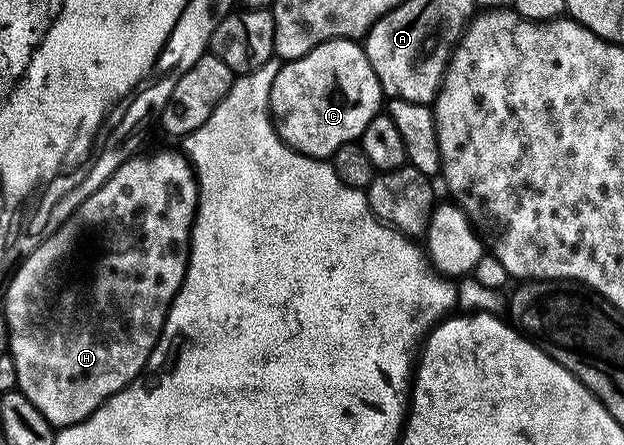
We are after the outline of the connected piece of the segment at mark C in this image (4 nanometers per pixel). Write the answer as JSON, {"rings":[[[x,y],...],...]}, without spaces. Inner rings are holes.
{"rings":[[[335,38],[319,42],[304,58],[281,65],[278,76],[274,76],[268,108],[280,139],[289,148],[328,160],[342,144],[359,140],[366,132],[366,124],[381,113],[385,98],[363,45],[351,38]]]}

